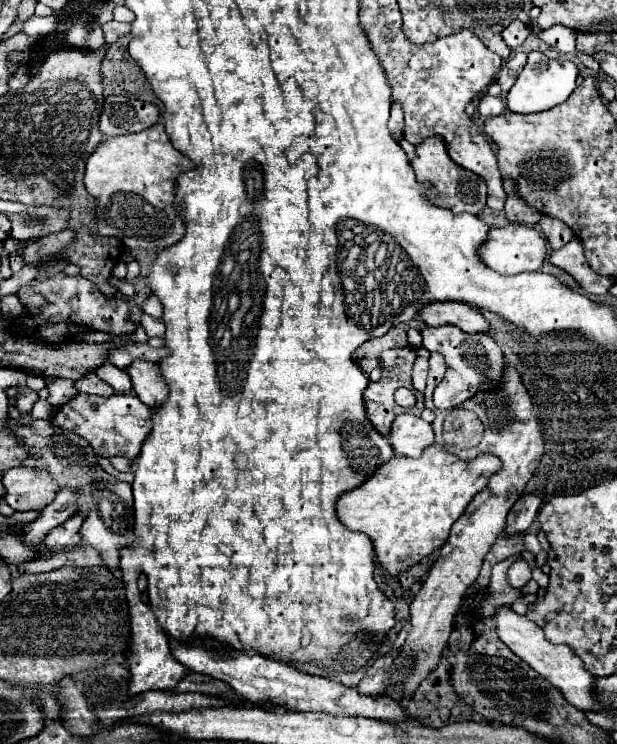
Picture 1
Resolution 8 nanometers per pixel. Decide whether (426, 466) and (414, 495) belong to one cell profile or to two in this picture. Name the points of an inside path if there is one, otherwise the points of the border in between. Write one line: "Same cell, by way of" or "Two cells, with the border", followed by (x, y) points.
Same cell, by way of (407, 497)

